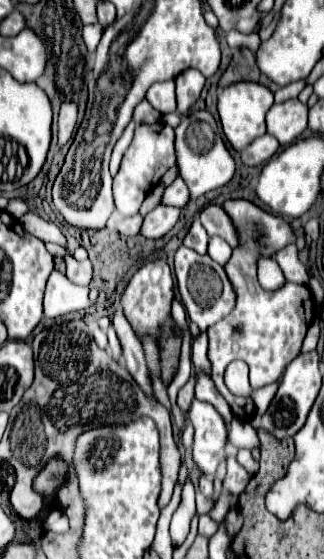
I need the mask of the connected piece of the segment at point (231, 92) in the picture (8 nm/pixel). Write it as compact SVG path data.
M239 81L239 83L233 83L221 91L221 95L217 97L219 121L221 121L227 143L235 151L245 149L253 139L265 135L265 113L269 111L271 105L273 105L273 93L261 83Z

